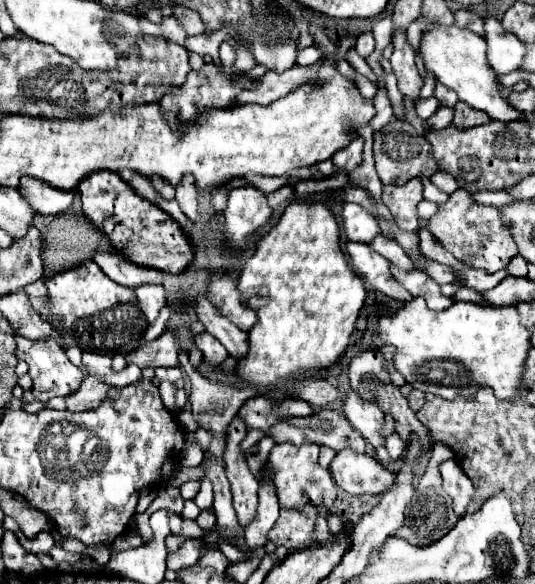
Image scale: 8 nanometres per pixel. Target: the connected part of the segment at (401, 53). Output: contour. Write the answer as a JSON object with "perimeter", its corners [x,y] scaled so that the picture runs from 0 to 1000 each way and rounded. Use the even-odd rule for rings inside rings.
{"perimeter":[[[736,57],[733,74],[736,74],[736,91],[729,98],[729,108],[733,108],[733,122],[744,132],[744,152],[755,163],[755,170],[778,176],[785,170],[785,149],[793,146],[774,108],[778,87],[766,80],[755,57]]]}

